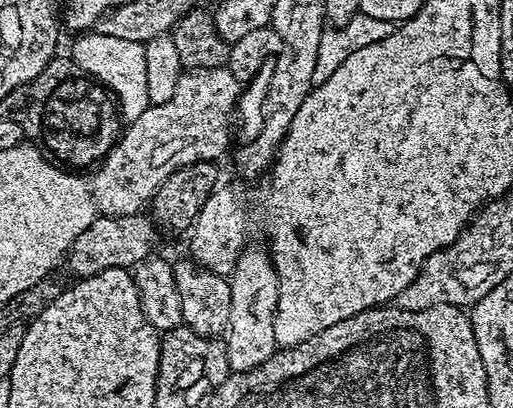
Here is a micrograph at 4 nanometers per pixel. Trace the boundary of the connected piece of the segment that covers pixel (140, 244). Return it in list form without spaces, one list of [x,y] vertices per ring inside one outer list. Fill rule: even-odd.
[[[136,214],[134,216],[100,216],[77,237],[69,253],[72,277],[96,276],[101,270],[114,268],[134,269],[135,265],[146,260],[156,251],[155,232],[157,225],[150,215]]]

